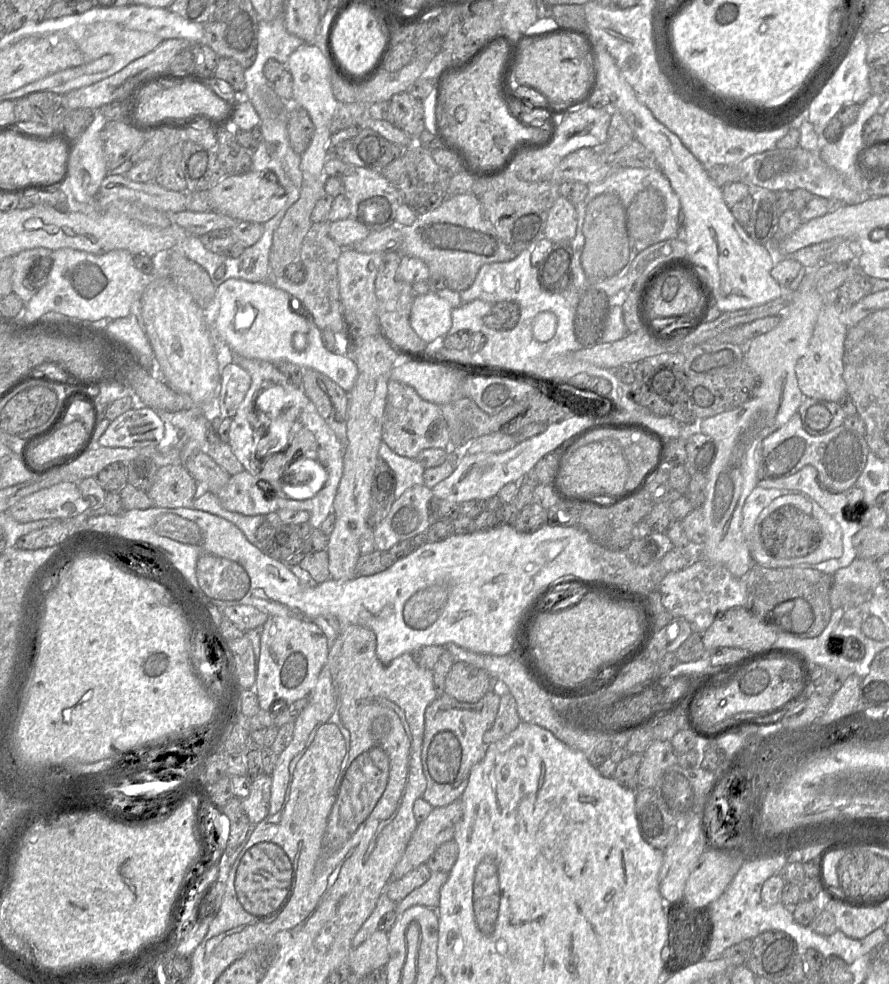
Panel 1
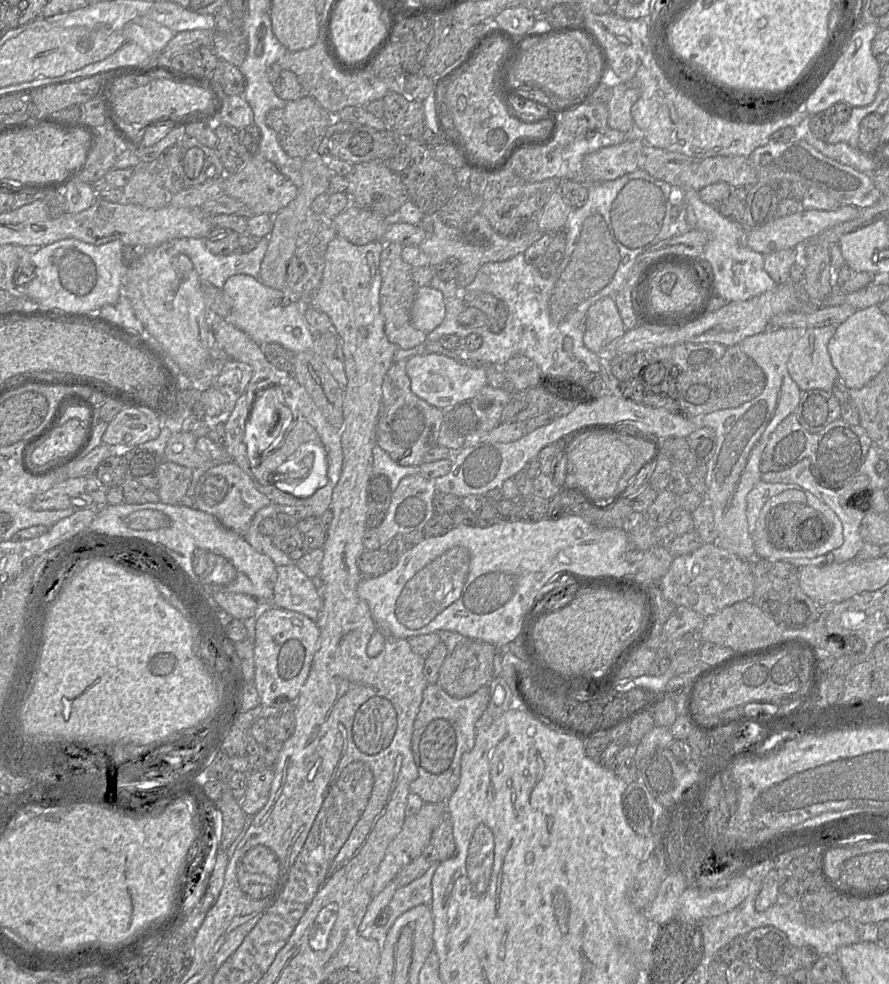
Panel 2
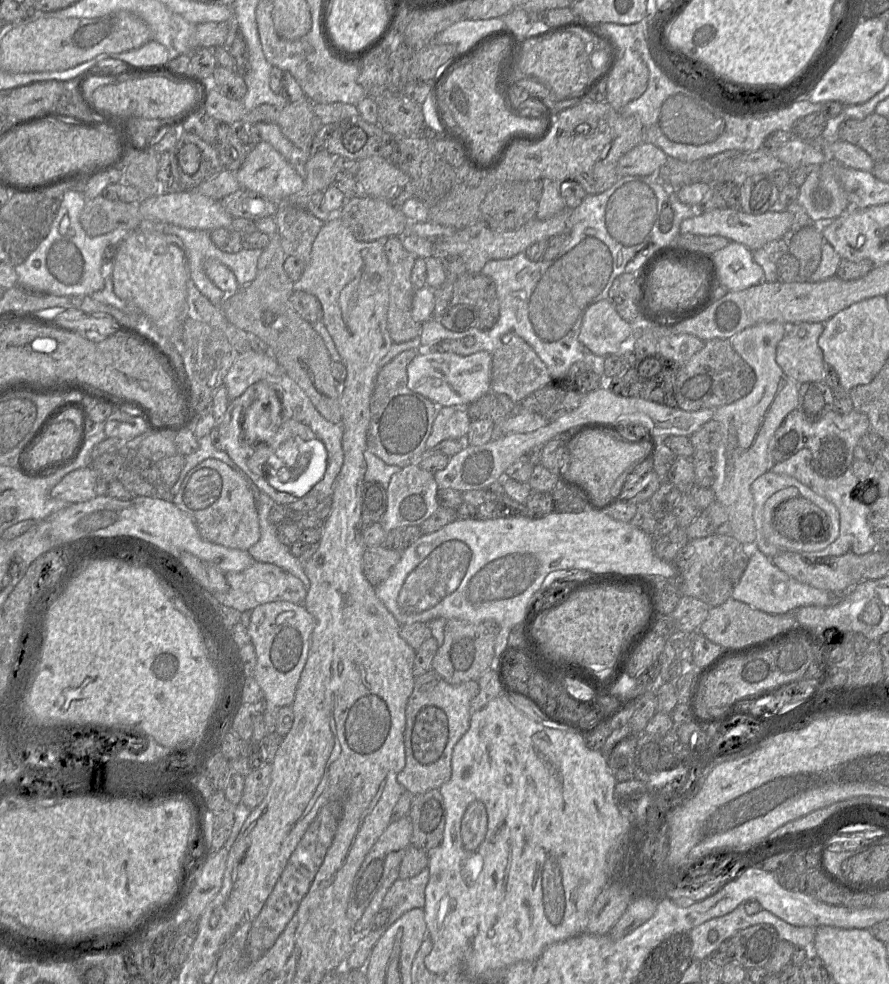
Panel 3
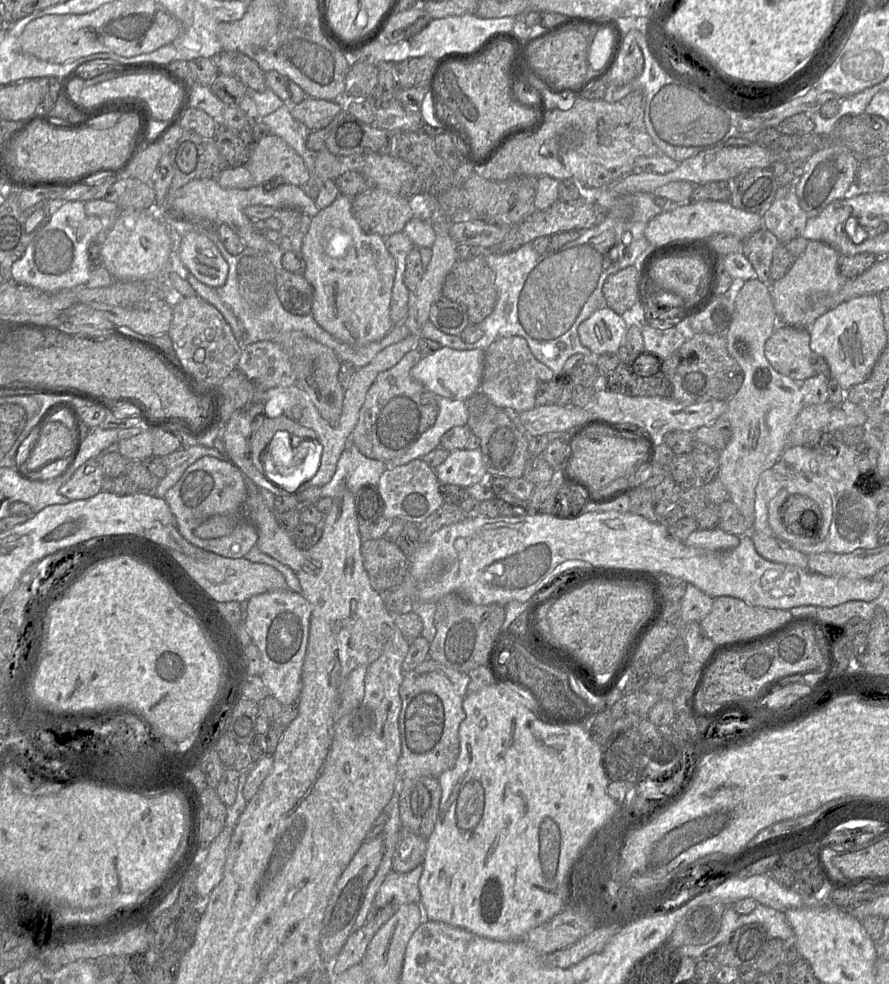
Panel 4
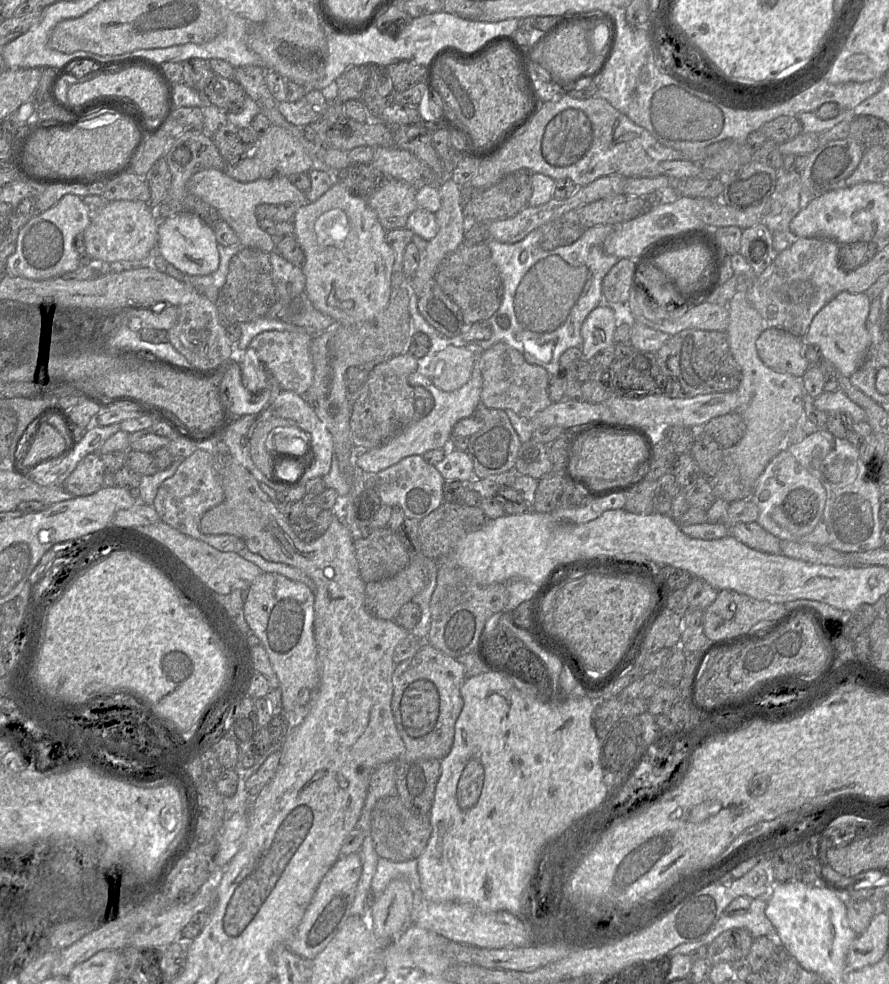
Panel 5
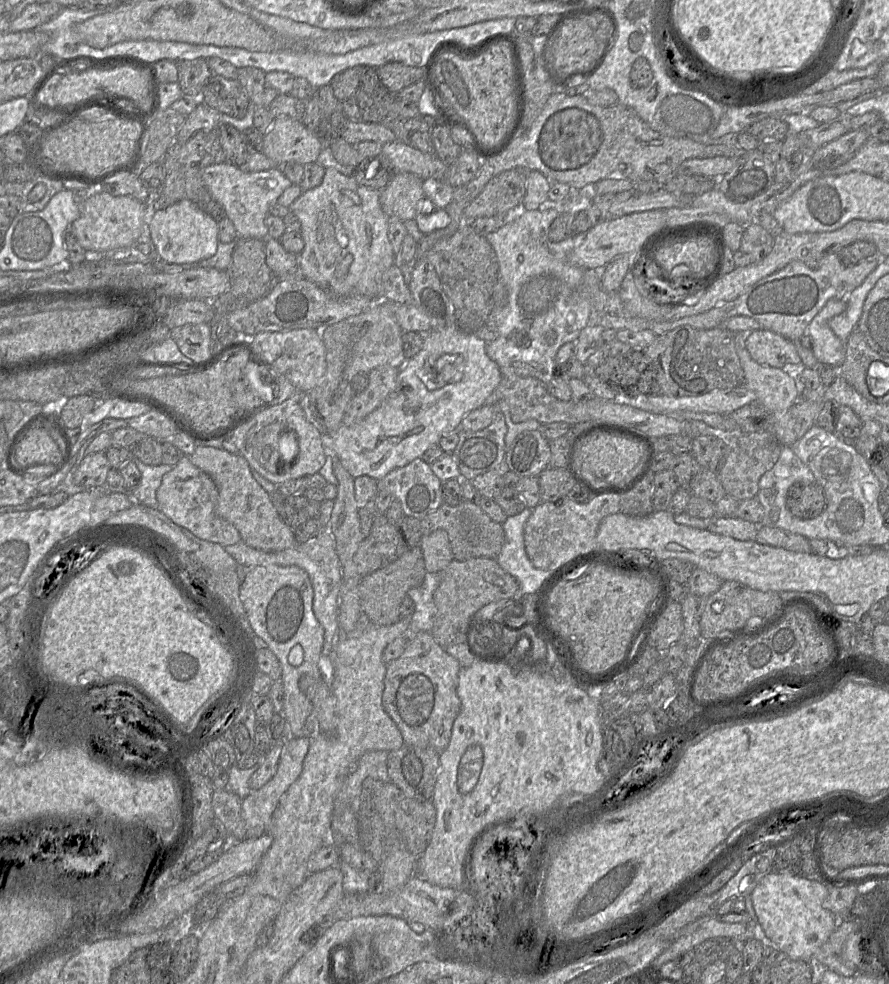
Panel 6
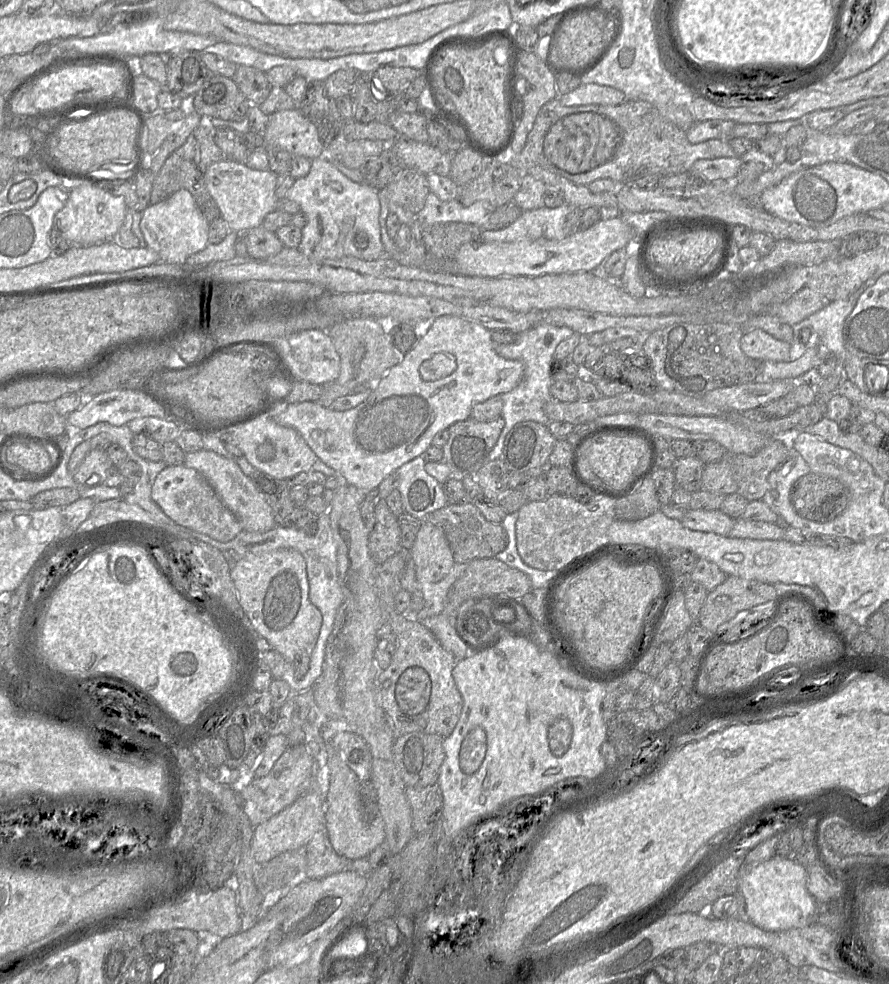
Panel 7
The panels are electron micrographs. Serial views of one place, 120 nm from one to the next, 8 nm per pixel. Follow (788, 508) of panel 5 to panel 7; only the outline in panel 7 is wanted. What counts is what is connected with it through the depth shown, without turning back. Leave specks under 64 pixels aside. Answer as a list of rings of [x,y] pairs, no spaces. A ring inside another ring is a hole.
[[[810,471],[793,483],[789,499],[799,516],[824,523],[844,511],[850,493],[837,479]]]

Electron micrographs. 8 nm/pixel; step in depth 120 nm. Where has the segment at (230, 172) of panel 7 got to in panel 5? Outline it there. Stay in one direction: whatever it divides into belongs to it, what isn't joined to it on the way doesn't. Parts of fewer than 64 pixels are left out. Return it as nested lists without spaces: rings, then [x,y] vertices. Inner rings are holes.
[[[207,169],[194,174],[187,182],[187,189],[218,211],[222,221],[234,230],[242,246],[253,247],[266,253],[276,250],[277,241],[260,228],[255,215],[256,207],[261,204],[285,203],[303,206],[308,202],[305,193],[285,176],[274,176],[270,179],[261,177],[253,182],[242,183],[229,177],[222,170]]]

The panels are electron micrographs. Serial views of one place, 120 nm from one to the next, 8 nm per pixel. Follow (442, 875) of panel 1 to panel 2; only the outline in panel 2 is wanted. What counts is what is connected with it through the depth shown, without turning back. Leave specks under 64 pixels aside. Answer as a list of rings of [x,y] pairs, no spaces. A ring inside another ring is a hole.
[[[431,862],[430,868],[427,870],[427,872],[420,878],[414,880],[410,884],[406,886],[399,887],[389,906],[387,909],[387,912],[389,914],[388,920],[386,921],[385,925],[381,928],[376,927],[376,922],[374,923],[374,936],[364,936],[364,937],[376,937],[376,938],[382,938],[388,930],[391,928],[391,926],[395,923],[395,921],[405,912],[408,910],[419,906],[419,905],[426,905],[431,906],[432,900],[433,900],[433,892],[432,892],[432,879],[435,874],[435,871],[437,870],[439,864],[441,862]]]

